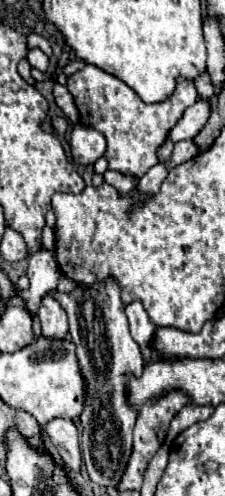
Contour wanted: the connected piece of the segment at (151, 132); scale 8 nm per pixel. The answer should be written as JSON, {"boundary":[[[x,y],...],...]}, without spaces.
{"boundary":[[[86,64],[82,70],[68,76],[66,88],[74,96],[80,122],[104,134],[108,144],[104,152],[104,158],[108,160],[108,170],[116,170],[120,174],[128,174],[136,178],[144,176],[158,162],[156,156],[158,148],[164,144],[168,132],[180,120],[184,110],[192,106],[198,98],[194,82],[180,80],[180,84],[176,84],[176,92],[166,102],[144,104],[140,96],[132,88],[128,88],[122,80],[92,64]]]}

